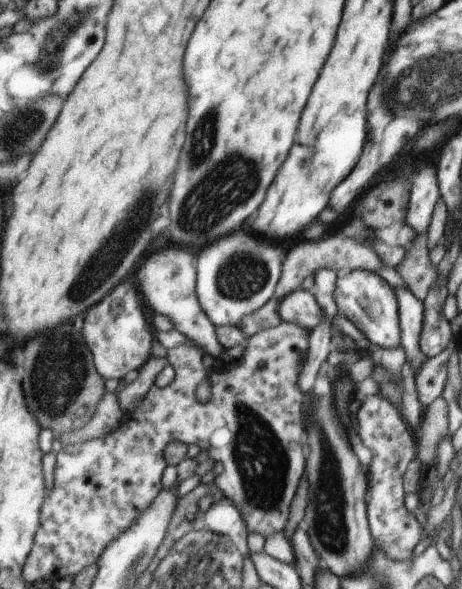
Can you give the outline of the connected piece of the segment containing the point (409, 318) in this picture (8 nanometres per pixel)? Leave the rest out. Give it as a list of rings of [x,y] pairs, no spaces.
[[[393,288],[398,306],[398,327],[400,345],[404,350],[404,358],[409,360],[414,376],[421,366],[424,357],[418,347],[418,338],[424,317],[423,303],[409,289]]]

